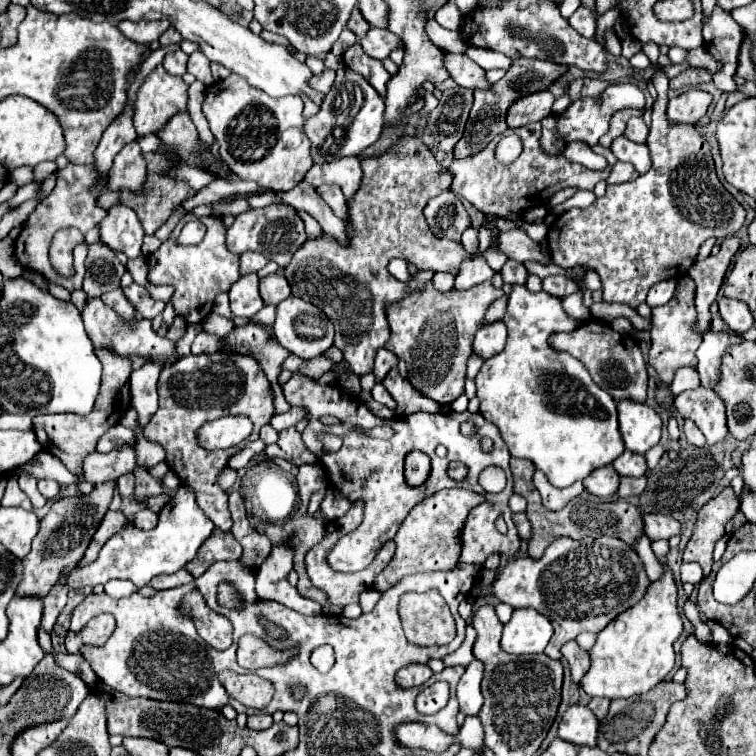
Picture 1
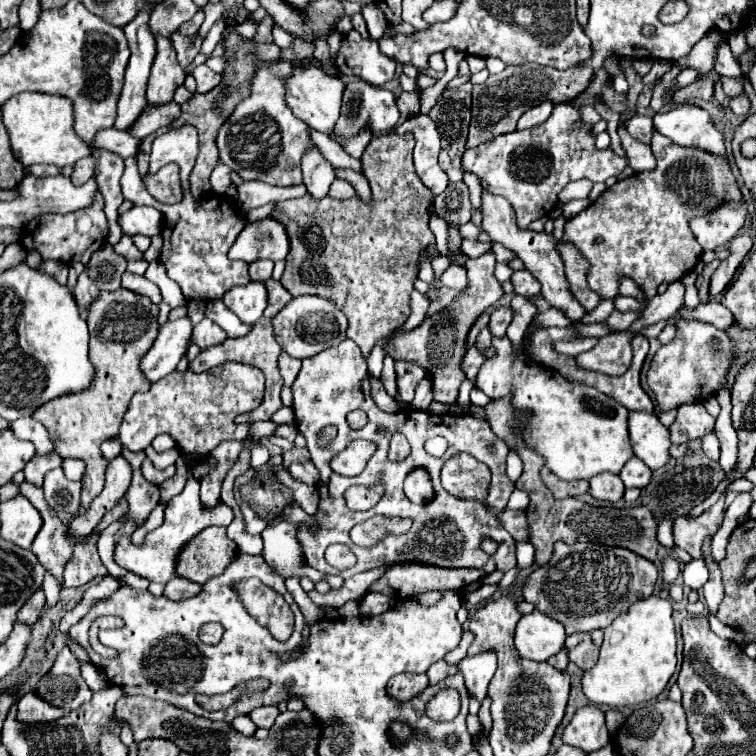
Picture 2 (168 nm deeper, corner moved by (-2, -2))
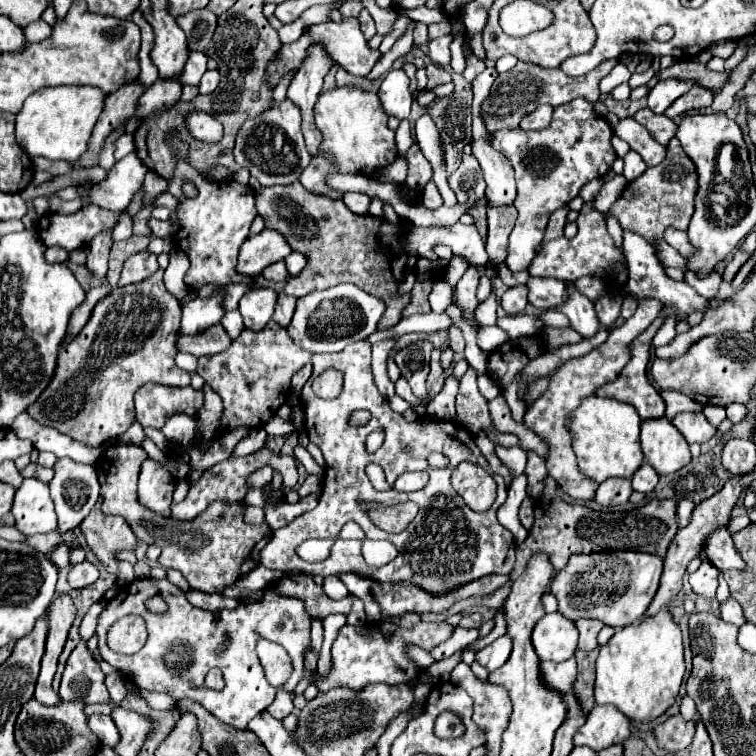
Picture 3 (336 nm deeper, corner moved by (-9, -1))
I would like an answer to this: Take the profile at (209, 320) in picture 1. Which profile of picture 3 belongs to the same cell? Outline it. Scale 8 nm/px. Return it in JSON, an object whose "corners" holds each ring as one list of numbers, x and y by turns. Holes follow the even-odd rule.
{"corners":[[213,325,205,329,199,335,179,335,177,337,177,349,191,353,195,357,207,357,207,355,217,355,225,351,231,345,231,337,223,329,223,325]]}

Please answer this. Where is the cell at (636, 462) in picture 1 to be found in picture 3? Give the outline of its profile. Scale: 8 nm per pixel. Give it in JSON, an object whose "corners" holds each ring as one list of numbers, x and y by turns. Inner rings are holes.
{"corners":[[643,463,643,465,635,471,635,475,633,475,631,481,633,481,633,491,639,491,639,493,649,495,649,493,655,489,655,485,657,485,659,475,655,473,655,469,653,469,649,463]]}

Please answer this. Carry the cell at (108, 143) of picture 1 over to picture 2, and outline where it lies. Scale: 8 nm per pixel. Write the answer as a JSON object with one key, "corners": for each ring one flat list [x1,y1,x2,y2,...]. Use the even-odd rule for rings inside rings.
{"corners":[[142,10,140,16,136,16,130,24,124,26,124,34,126,34,128,46,132,50,132,56,130,56,130,62,126,68,124,88,122,88,122,96,118,102,118,118,114,122,114,128,122,130,122,132,128,132,128,128,132,128,132,124,136,124,136,120,140,118,140,112,144,112,144,108,148,106,148,102,146,102,146,78,148,78,150,66,152,66,152,60,156,56,156,40,150,34,148,18,150,18,150,10]]}

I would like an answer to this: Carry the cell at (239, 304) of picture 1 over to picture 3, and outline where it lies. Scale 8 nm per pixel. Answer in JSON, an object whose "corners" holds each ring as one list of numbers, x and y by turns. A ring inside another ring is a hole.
{"corners":[[259,287,245,293,239,301,239,311,243,315,245,327,253,331,261,331,271,321,275,301,277,301,277,293,267,287]]}

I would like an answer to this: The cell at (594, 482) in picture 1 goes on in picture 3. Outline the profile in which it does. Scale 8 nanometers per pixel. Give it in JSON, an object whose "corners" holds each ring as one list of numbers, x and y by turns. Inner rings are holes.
{"corners":[[607,479,603,485,599,485,595,493,595,501,603,507,623,505,629,501,629,495,633,493,629,479]]}

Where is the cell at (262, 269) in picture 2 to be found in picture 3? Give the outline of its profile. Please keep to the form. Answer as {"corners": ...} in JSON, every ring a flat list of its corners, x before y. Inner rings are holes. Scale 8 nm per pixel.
{"corners":[[279,261,279,263,269,265,269,267,263,271,263,277,265,277,267,281,271,281,271,283,281,283,281,281,287,281,287,279,289,279,289,271,287,271,285,263]]}

